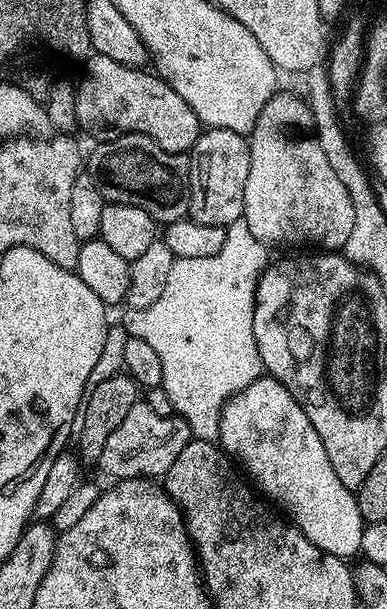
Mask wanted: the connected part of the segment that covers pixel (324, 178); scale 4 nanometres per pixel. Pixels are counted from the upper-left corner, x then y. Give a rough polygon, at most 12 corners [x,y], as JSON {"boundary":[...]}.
{"boundary":[[299,97],[249,134],[243,217],[265,247],[344,249],[347,189]]}

